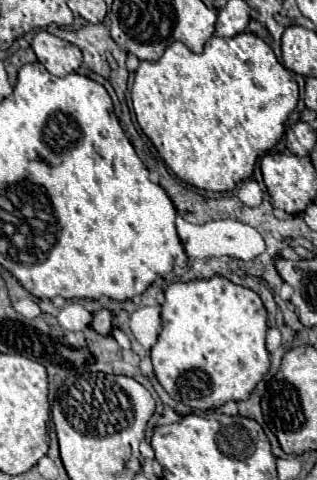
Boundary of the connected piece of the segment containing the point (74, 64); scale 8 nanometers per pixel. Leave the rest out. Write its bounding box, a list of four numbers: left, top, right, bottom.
[32,31,82,77]

